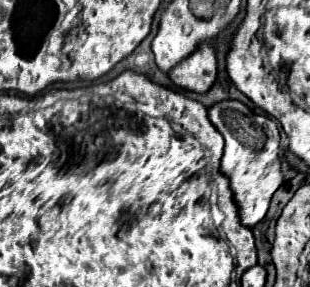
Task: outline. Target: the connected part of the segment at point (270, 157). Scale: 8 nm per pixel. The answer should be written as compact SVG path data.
M225 99L209 107L209 121L225 137L225 151L221 159L221 171L231 181L231 191L239 205L241 221L247 227L259 223L267 209L273 193L283 183L281 161L279 161L279 127L271 117L253 113L245 103L237 99Z

